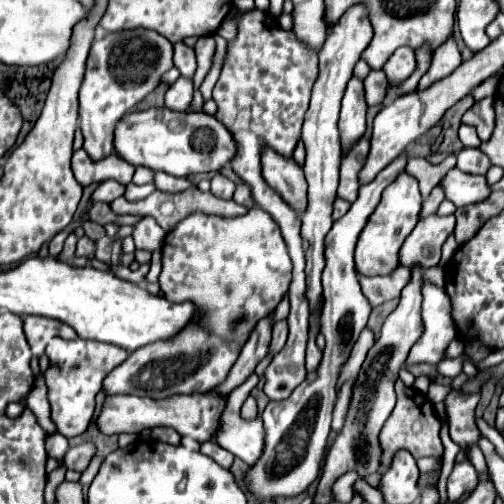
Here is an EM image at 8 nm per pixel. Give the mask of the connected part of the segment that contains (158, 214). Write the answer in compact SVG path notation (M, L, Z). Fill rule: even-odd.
M189 188L181 194L165 194L165 192L153 192L149 194L147 198L143 200L137 200L137 202L127 202L125 198L117 198L113 200L111 204L111 210L115 214L135 214L135 216L153 216L157 220L157 224L169 232L171 228L175 228L177 222L181 222L185 216L189 216L191 212L205 212L205 214L217 214L217 216L243 216L247 214L247 208L233 202L233 200L221 200L217 196L213 196L211 192L201 192L197 188Z

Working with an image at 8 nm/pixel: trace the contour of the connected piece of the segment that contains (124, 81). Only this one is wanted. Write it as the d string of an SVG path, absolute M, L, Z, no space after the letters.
M145 28L109 32L105 38L93 40L79 90L79 128L85 138L83 150L93 160L111 156L115 122L161 84L161 76L173 68L171 58L173 44L159 32Z

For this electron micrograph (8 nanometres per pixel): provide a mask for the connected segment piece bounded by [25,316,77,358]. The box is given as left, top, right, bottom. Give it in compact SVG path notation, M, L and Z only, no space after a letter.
M43 316L25 318L25 336L35 358L41 358L45 354L45 348L51 342L51 338L65 338L65 340L77 338L73 328L69 328L67 324L61 324L59 320L49 320Z

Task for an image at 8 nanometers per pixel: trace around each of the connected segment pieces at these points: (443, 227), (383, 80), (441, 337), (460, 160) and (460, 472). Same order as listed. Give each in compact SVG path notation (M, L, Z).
M429 216L419 220L415 230L401 246L401 266L431 268L439 264L441 246L455 230L455 216Z
M371 70L367 74L367 78L363 80L365 84L365 98L367 98L367 104L369 106L375 106L375 104L383 104L385 100L385 88L387 88L387 76L383 70Z
M431 284L423 288L423 324L425 332L421 334L421 340L411 348L407 364L439 364L445 360L445 346L449 346L449 342L457 336L451 320L449 296L445 296L443 288Z
M463 148L457 154L457 168L469 174L485 174L489 170L489 158L479 148Z
M469 460L455 464L451 478L447 482L447 494L449 494L451 502L457 502L457 500L461 500L461 496L473 492L477 482L479 482L479 474Z

